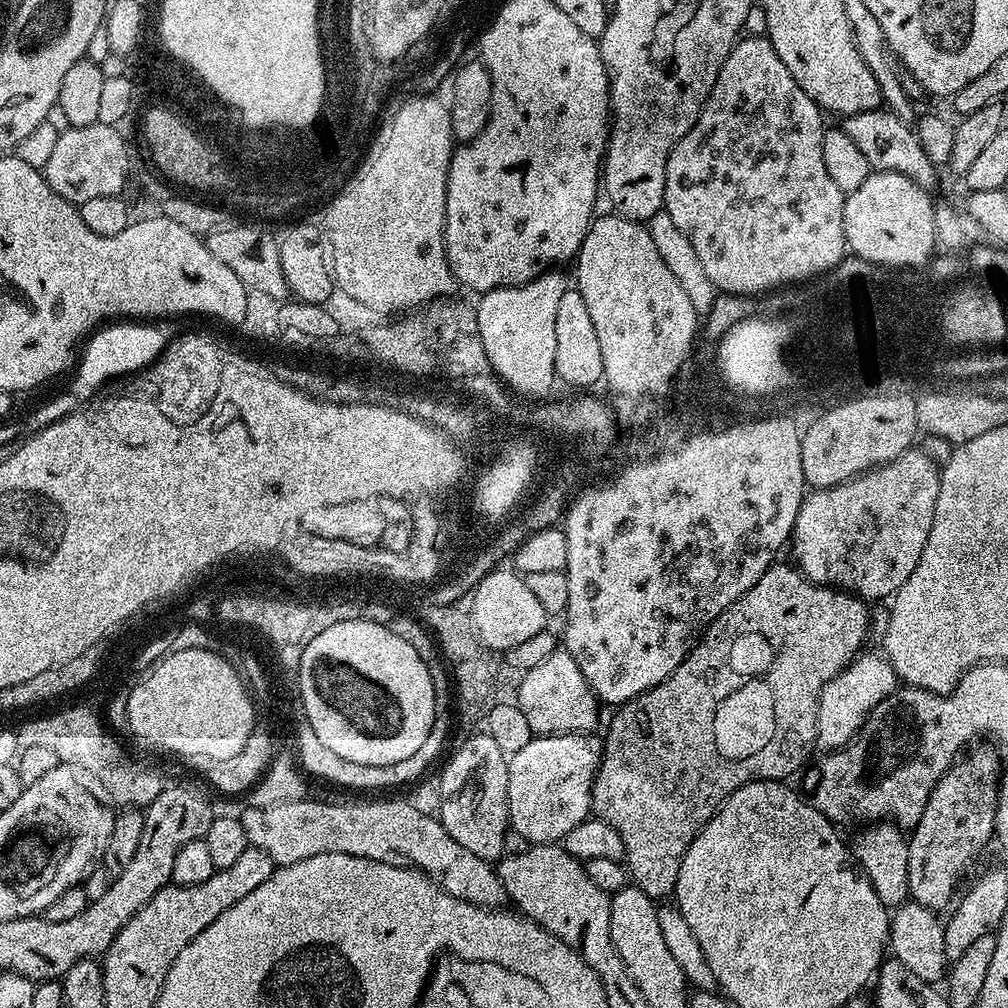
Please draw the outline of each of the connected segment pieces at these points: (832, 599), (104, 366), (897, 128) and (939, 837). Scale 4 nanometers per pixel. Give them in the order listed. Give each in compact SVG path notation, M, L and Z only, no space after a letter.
M771 564L766 574L762 574L762 578L758 578L758 582L754 582L754 586L750 586L750 590L746 590L746 594L742 594L738 602L734 602L726 610L722 610L718 618L714 618L712 625L692 645L688 657L662 683L649 692L627 700L613 711L616 713L608 724L608 733L603 733L604 754L600 758L596 777L592 779L592 812L595 819L614 826L614 830L620 832L631 883L643 890L647 896L668 898L675 893L678 870L682 866L682 858L690 842L702 831L706 822L710 822L713 814L728 801L730 794L734 794L734 790L746 786L751 780L784 782L789 779L787 776L794 775L796 771L799 773L805 767L804 759L814 751L813 745L817 743L817 708L823 686L861 654L864 639L869 639L870 608L865 601L835 586L815 584L813 580L807 580L799 568L788 564Z
M164 320L158 326L148 322L114 322L97 329L85 343L82 360L78 366L70 392L80 402L91 401L106 382L121 379L122 374L136 374L150 366L162 355L165 347L179 335L177 321Z
M887 107L864 110L862 114L854 114L843 121L842 127L850 139L858 145L858 150L866 157L869 169L878 172L897 172L913 180L925 190L932 190L936 184L937 165L926 158L926 150L922 150L922 142L918 142L915 127L903 120Z
M995 747L975 748L957 759L940 779L926 802L926 810L922 810L922 818L907 837L908 895L915 903L933 910L947 909L953 903L960 872L966 871L968 863L990 844L996 831L1000 756Z

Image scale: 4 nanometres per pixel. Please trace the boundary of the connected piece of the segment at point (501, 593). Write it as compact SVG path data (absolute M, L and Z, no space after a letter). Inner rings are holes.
M500 566L481 578L471 593L472 621L476 636L485 648L496 654L507 653L508 649L534 638L534 634L545 631L546 614L542 605L535 600L533 592L526 587L524 576L508 566Z

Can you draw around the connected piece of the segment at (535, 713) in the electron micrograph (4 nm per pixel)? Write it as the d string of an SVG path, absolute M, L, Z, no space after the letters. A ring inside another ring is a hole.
M552 652L546 662L538 662L538 666L523 673L519 679L514 703L526 714L535 735L588 734L595 729L592 727L596 724L597 698L569 652Z

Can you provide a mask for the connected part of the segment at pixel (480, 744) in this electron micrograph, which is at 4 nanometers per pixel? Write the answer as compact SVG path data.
M487 732L473 733L447 762L440 778L440 812L438 819L446 831L469 852L489 862L499 861L505 853L508 823L509 770L506 754Z

